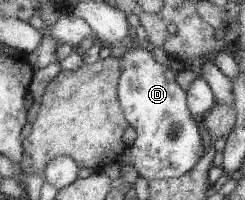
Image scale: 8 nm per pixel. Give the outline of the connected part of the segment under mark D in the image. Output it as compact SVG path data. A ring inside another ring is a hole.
M133 46L128 52L117 54L121 61L121 77L118 79L117 94L122 114L135 130L135 140L123 151L119 165L130 163L140 177L146 180L176 178L189 171L202 156L202 143L197 120L193 119L186 104L186 93L175 80L176 74L167 65L157 63L148 48Z

